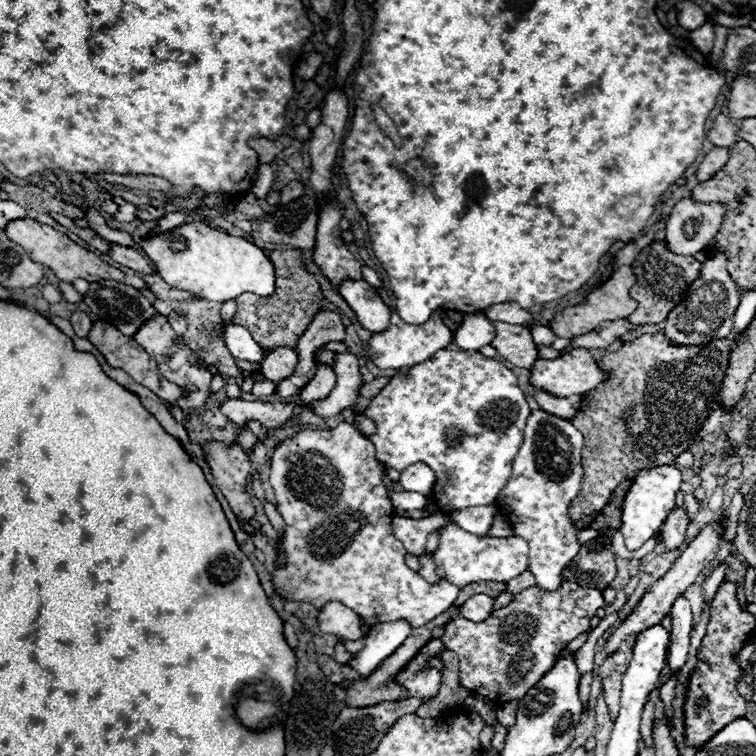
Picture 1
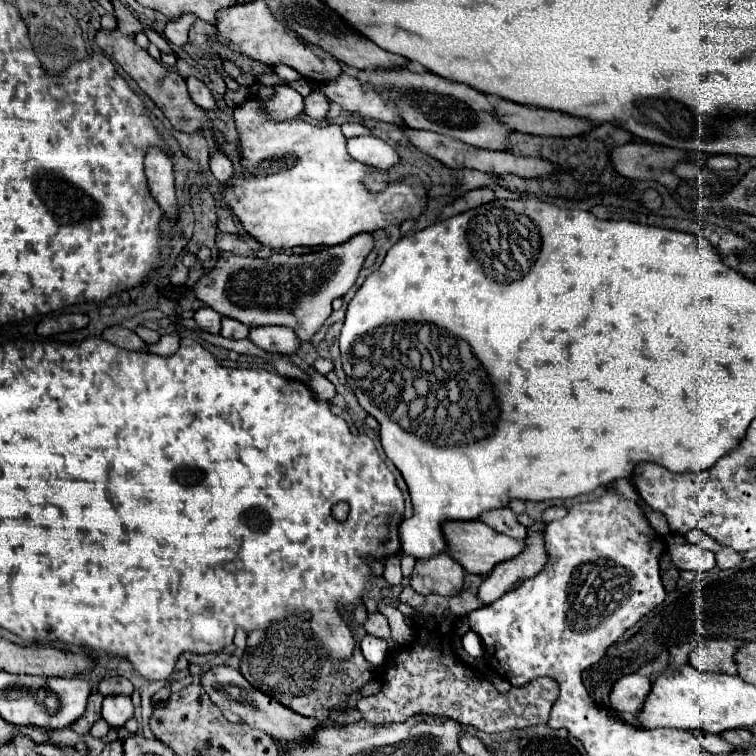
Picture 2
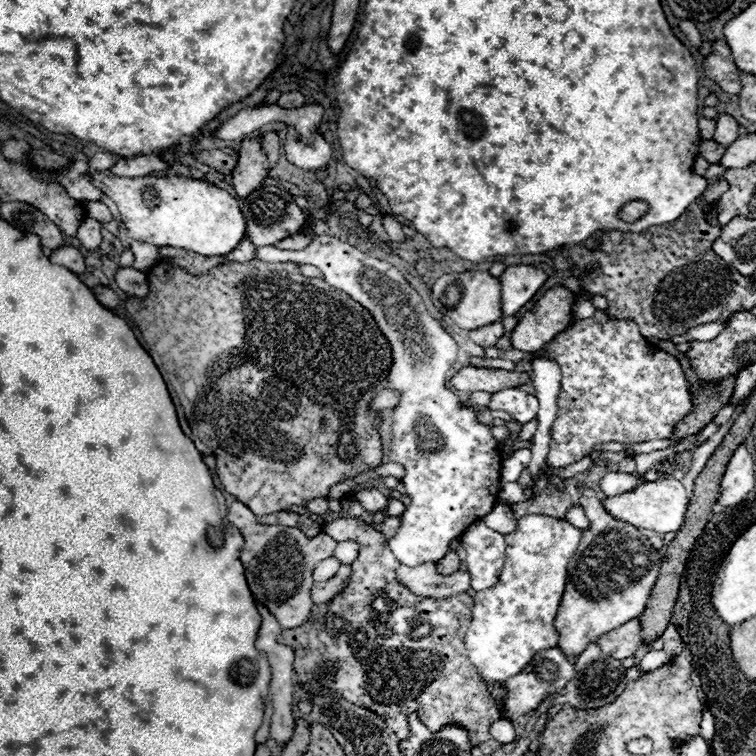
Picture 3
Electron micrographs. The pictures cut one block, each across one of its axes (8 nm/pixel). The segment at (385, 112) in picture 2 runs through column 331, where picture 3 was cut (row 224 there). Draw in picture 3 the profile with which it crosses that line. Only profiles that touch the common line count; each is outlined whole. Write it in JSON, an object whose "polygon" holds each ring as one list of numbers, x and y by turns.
{"polygon":[[86,218,86,220,80,224,80,228,78,228,78,232,76,232,76,238,80,240,82,248,94,252,94,250,98,250,100,242,102,242,102,234,100,234,100,232,102,232,102,224,96,222,96,220]]}

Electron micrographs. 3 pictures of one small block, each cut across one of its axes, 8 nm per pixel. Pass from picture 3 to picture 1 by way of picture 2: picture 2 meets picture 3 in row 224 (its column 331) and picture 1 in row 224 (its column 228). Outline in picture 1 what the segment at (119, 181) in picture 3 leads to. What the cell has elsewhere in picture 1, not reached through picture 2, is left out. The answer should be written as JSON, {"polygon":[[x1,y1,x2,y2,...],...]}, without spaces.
{"polygon":[[192,222,138,240,148,258,156,264,156,272,174,288,202,294,202,298,216,302,226,302,244,292,252,292,256,296,270,296,274,292,274,264,246,238,218,232,204,222]]}

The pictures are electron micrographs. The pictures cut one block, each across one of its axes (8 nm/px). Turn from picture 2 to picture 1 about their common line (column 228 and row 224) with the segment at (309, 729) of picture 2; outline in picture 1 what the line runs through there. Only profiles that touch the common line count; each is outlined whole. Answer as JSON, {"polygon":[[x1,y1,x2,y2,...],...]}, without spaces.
{"polygon":[[682,198,668,216,666,222,666,244,674,254,696,254,702,252,718,234,724,204,720,202,696,202,692,198]]}

